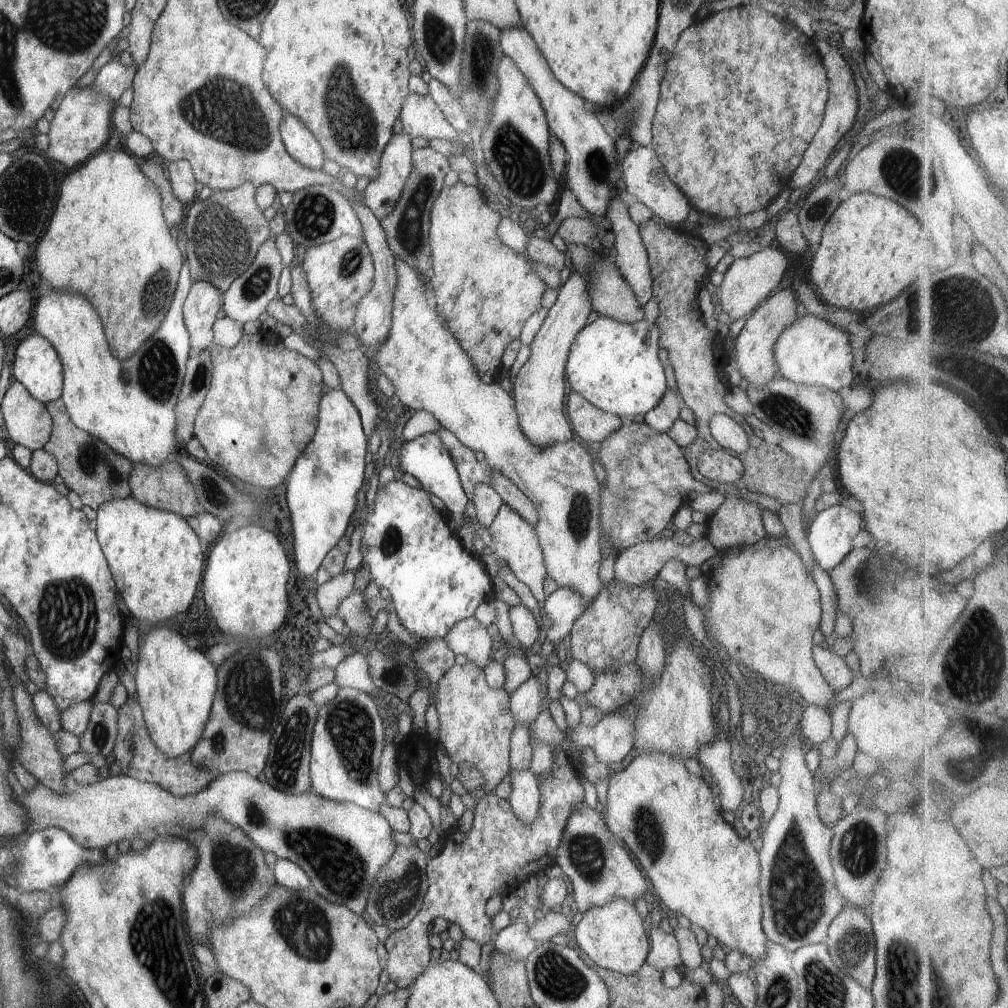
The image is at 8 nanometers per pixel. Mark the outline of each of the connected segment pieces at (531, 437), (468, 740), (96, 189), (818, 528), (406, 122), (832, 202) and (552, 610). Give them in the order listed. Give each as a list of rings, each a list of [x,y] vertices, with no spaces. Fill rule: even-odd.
[[[572,271],[557,290],[553,306],[548,309],[542,325],[528,344],[531,351],[527,361],[519,368],[517,375],[511,378],[513,387],[510,394],[514,400],[520,431],[536,447],[564,443],[571,439],[571,426],[563,414],[564,368],[572,340],[577,331],[585,326],[585,318],[591,310],[586,278],[579,271]]]
[[[471,661],[453,665],[436,682],[435,706],[439,734],[435,743],[443,744],[451,761],[471,763],[484,776],[484,794],[492,790],[510,772],[508,750],[515,720],[510,711],[510,695],[501,689],[487,686],[483,671]]]
[[[105,148],[99,149],[91,155],[83,164],[67,171],[67,176],[59,184],[58,194],[54,202],[53,216],[49,222],[49,228],[41,236],[41,240],[35,246],[35,264],[41,274],[41,281],[49,288],[55,291],[77,292],[83,294],[83,297],[89,300],[89,304],[95,309],[102,322],[102,329],[108,342],[109,350],[112,355],[120,361],[130,357],[142,342],[145,342],[151,333],[160,325],[164,314],[168,311],[176,282],[178,281],[178,272],[180,271],[183,258],[181,252],[177,249],[175,241],[169,235],[169,227],[162,217],[161,197],[158,188],[149,180],[140,170],[135,162],[137,158],[131,158],[129,154],[122,151],[110,151]]]
[[[842,504],[816,513],[805,531],[815,564],[824,571],[839,564],[852,549],[851,540],[861,528],[863,524],[859,514]]]
[[[408,93],[404,98],[399,111],[399,120],[402,124],[402,132],[410,138],[451,139],[456,142],[458,150],[449,156],[457,156],[463,153],[463,142],[456,131],[443,116],[441,110],[429,95]]]
[[[836,174],[821,184],[816,183],[798,211],[800,231],[809,245],[819,242],[823,225],[839,206],[837,192],[842,188],[839,178],[840,175]]]
[[[557,587],[549,596],[544,598],[545,626],[543,637],[550,640],[557,649],[557,643],[570,632],[575,619],[591,600],[584,599],[575,589]]]

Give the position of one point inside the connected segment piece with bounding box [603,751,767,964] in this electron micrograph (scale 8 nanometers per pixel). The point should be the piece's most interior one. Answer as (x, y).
(699, 868)

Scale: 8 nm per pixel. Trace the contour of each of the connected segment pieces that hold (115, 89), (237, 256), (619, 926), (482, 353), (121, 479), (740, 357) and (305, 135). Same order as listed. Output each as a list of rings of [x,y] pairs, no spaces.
[[[114,56],[100,67],[91,86],[96,93],[106,94],[116,103],[121,93],[131,86],[136,70],[135,63],[126,66]]]
[[[249,181],[228,191],[218,190],[199,202],[191,202],[181,220],[184,226],[185,258],[192,282],[208,282],[219,292],[225,292],[240,274],[253,262],[259,245],[271,237],[268,221],[255,204],[255,185]]]
[[[614,898],[607,904],[583,911],[581,920],[572,927],[570,936],[572,944],[583,950],[599,969],[630,975],[639,970],[650,949],[646,922],[647,920],[635,910],[633,902]]]
[[[461,181],[443,186],[430,208],[429,282],[435,291],[434,310],[443,318],[459,346],[470,356],[476,373],[484,383],[494,382],[501,369],[499,359],[503,350],[512,340],[519,338],[524,320],[541,308],[539,299],[548,288],[525,255],[512,251],[499,240],[496,228],[501,219],[499,212],[486,205],[485,194],[477,186],[467,186]]]
[[[60,398],[49,401],[45,404],[45,408],[52,418],[52,429],[42,449],[55,458],[58,474],[66,488],[79,496],[82,505],[86,504],[95,511],[102,502],[128,497],[130,495],[128,478],[132,462],[111,450],[98,438],[78,429],[68,417]]]
[[[782,287],[773,296],[765,298],[765,302],[759,304],[753,310],[753,314],[747,318],[734,340],[735,354],[733,358],[737,364],[741,379],[744,379],[747,384],[761,386],[767,384],[768,380],[778,374],[774,359],[774,342],[782,329],[796,319],[800,310],[795,296],[791,294],[790,290],[785,290],[785,287]]]
[[[283,111],[278,131],[287,154],[293,160],[307,168],[320,170],[325,160],[322,148],[296,116]]]

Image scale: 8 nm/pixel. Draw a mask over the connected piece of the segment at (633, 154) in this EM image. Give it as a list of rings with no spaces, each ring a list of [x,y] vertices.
[[[637,147],[636,150],[629,151],[621,162],[620,174],[624,190],[647,205],[658,220],[667,224],[679,224],[691,214],[688,198],[667,178],[663,165],[651,147]]]

